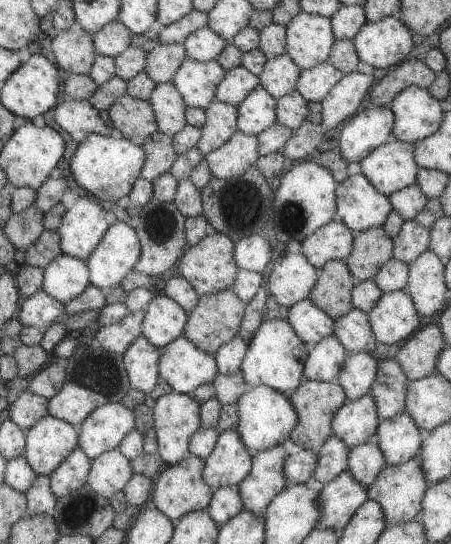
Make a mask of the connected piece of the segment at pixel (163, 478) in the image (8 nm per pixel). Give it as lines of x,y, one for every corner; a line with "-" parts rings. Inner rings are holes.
190,454
180,459
176,464
168,465
168,468
164,468
158,474
158,478
154,480
154,485
151,486
149,499
145,502
144,508
155,508
171,522
175,522
187,512
204,510
210,502
212,490
202,480
203,468
204,460

